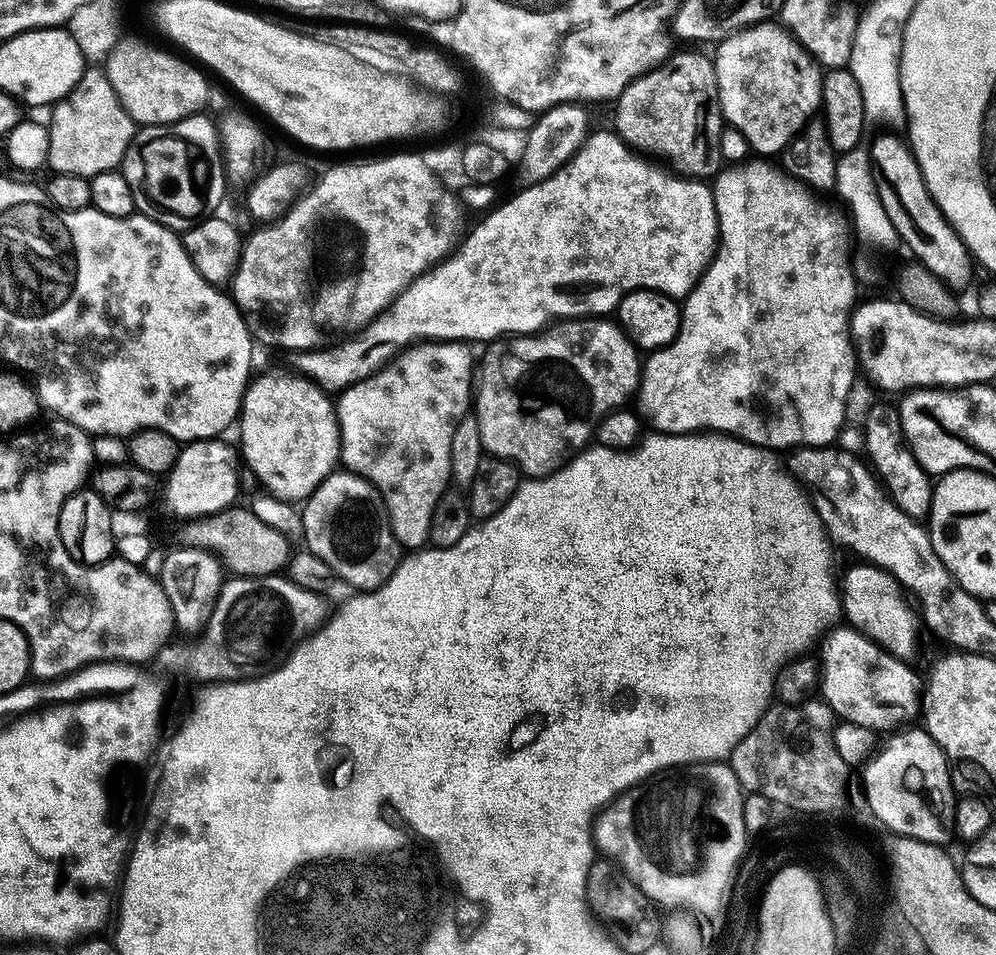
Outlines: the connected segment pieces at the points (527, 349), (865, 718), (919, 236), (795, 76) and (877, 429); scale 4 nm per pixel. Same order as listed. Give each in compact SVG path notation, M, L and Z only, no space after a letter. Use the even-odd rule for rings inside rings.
M573 318L561 320L535 334L513 334L507 338L497 338L487 345L484 357L478 360L478 383L474 388L474 415L478 418L478 430L482 430L482 446L489 456L496 456L500 460L509 460L516 465L521 473L528 478L549 476L557 472L560 467L574 459L593 443L596 428L610 412L623 409L628 395L635 393L640 387L640 373L642 371L642 356L631 338L624 333L619 323L608 318Z
M836 626L823 637L819 645L820 656L818 655L818 691L825 704L832 707L833 713L841 721L866 726L873 730L888 728L897 729L899 726L907 725L917 719L922 708L922 680L915 676L908 669L909 665L885 652L879 644L868 639L863 632L857 632L851 626Z
M876 136L872 144L867 145L868 157L872 159L878 173L876 189L882 198L882 206L886 206L886 214L897 237L908 243L909 250L917 256L915 259L945 284L959 290L963 284L972 280L974 257L934 202L916 155L912 152L909 141L901 136Z
M765 22L743 28L719 41L714 48L714 63L718 78L718 98L721 113L731 127L746 138L749 149L764 158L783 153L795 136L804 131L805 124L817 115L824 77L822 69L809 52L779 23Z
M873 403L862 417L862 431L864 436L863 451L868 452L868 456L866 455L867 463L870 465L872 472L878 477L883 490L888 493L889 499L907 515L915 518L927 517L928 513L932 511L934 480L929 473L924 471L923 466L914 458L912 449L908 447L908 441L904 439L899 411L893 405L891 408L888 404Z

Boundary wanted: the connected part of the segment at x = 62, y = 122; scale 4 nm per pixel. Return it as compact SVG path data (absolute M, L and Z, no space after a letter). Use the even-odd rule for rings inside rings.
M100 66L97 68L85 67L82 78L74 86L74 90L68 93L63 100L57 100L51 112L52 120L47 121L48 137L50 138L47 167L52 168L53 173L78 174L91 178L103 172L119 169L132 137L138 131L136 121L130 118L130 114L122 106L118 94L114 94L114 86L110 86L110 78Z

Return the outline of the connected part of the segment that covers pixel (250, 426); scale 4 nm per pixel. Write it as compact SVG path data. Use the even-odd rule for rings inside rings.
M264 372L249 383L240 403L238 429L239 451L248 468L280 500L303 502L327 476L337 471L340 460L340 424L336 421L333 397L325 392L315 380L292 372Z

